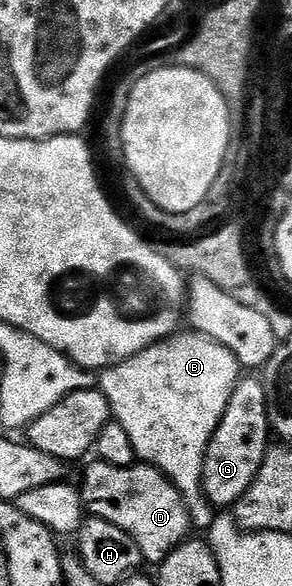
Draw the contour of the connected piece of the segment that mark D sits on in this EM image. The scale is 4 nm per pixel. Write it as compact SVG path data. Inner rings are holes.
M100 459L94 463L83 472L84 509L91 516L113 522L113 526L121 526L121 530L137 542L137 550L141 550L148 565L162 564L169 553L193 532L191 515L175 485L162 472L142 462L128 468L113 466Z

